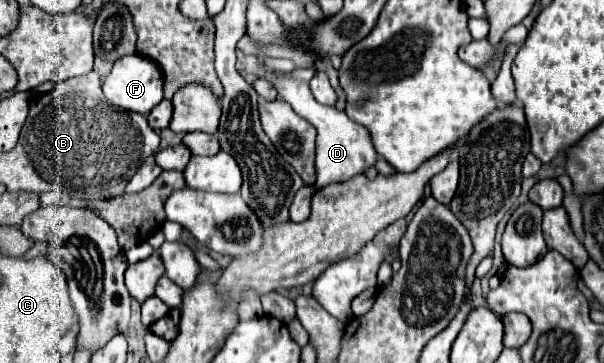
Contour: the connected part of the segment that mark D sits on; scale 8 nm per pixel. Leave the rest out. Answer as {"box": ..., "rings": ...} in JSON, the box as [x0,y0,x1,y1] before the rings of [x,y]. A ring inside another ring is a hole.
{"box":[273,73,377,189],"rings":[[[275,73],[273,87],[279,91],[279,97],[293,107],[293,111],[297,115],[301,115],[305,121],[309,121],[317,129],[317,155],[315,155],[315,171],[317,171],[315,187],[317,189],[323,189],[329,183],[347,181],[349,177],[363,173],[365,167],[375,163],[377,153],[375,153],[375,147],[371,143],[369,131],[363,125],[351,121],[345,115],[345,111],[317,103],[315,97],[311,95],[307,81],[293,79],[287,73]]]}

